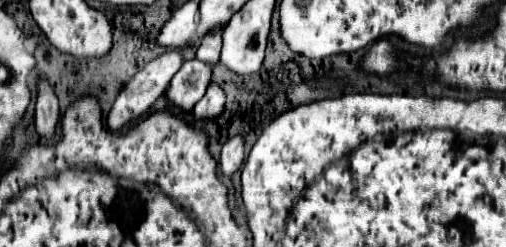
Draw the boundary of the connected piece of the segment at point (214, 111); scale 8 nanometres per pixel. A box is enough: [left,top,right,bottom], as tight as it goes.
[194,84,226,120]

